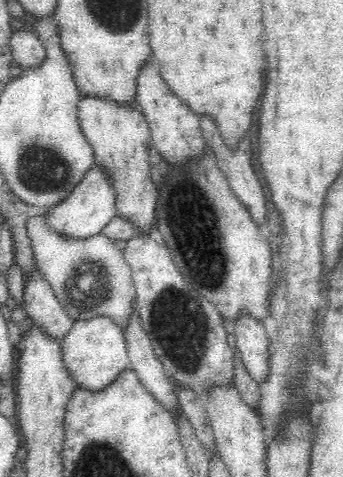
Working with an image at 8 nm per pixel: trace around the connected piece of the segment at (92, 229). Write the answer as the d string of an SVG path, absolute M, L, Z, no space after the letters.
M94 165L82 181L62 201L44 208L44 224L50 232L66 239L87 239L102 233L108 222L116 216L116 198L109 177Z

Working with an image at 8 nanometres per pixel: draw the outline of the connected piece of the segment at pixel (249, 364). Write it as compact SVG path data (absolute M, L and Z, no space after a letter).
M240 315L233 330L236 338L235 353L240 355L240 362L258 386L267 382L271 367L266 327L266 322L258 323L250 315Z

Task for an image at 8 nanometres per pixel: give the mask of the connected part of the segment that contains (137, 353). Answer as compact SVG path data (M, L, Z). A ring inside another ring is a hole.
M138 310L131 316L131 323L128 323L127 330L123 333L129 358L128 368L138 375L144 390L162 404L172 415L172 420L177 422L184 415L179 396L175 393L174 384L165 373L146 331L140 325Z

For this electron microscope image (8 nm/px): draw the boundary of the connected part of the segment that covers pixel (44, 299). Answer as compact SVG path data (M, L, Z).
M40 271L31 276L23 286L23 302L33 324L50 339L60 341L73 327L74 319L61 308L60 302L48 288L48 283L40 278Z

